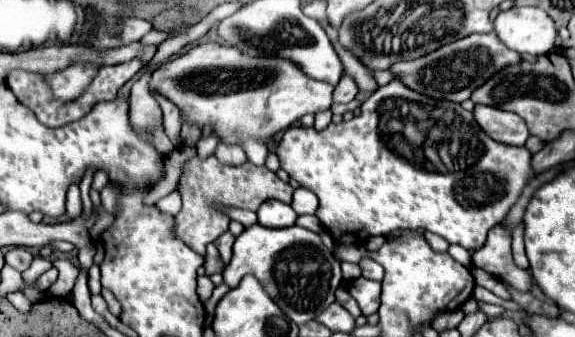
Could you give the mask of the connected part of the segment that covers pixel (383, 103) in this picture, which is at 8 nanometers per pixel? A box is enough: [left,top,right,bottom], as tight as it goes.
[277,80,533,250]

